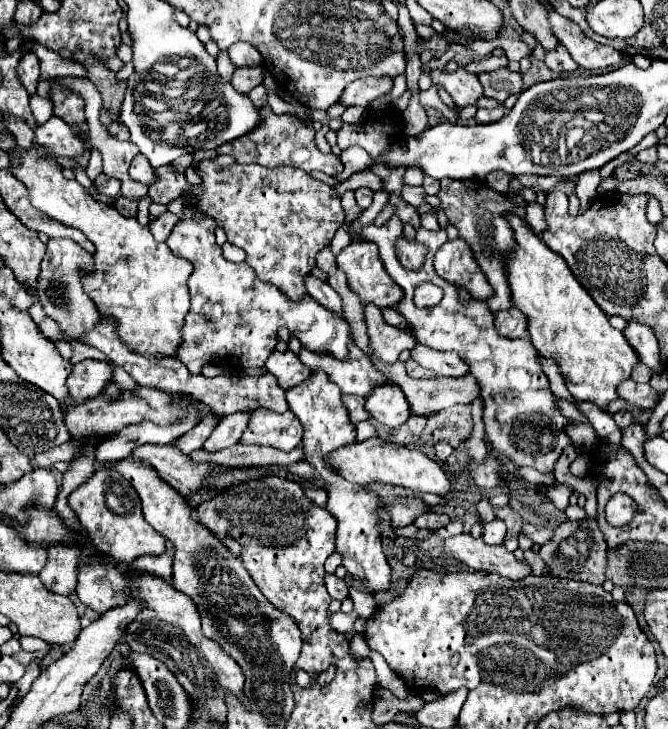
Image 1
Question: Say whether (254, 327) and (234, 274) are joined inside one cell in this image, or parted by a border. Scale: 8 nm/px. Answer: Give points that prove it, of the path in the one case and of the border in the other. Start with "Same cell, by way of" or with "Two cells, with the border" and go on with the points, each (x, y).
Same cell, by way of (251, 319)

